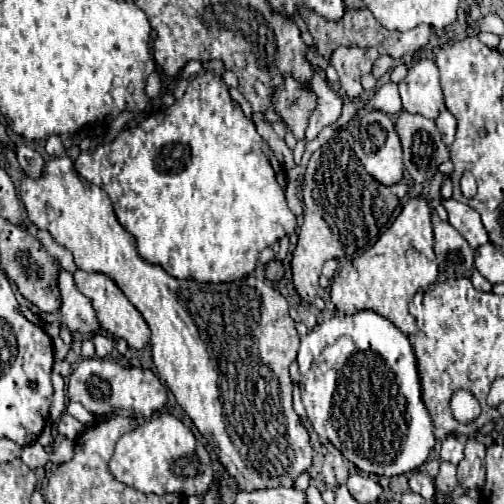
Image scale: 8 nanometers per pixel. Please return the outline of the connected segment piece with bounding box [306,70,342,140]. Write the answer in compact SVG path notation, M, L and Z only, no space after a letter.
M320 70L312 72L310 86L318 96L318 108L314 110L314 114L310 118L310 126L306 128L306 140L316 138L318 132L324 126L336 122L340 112L342 112L342 98L328 86L328 82L326 82L326 78L324 78L324 74Z

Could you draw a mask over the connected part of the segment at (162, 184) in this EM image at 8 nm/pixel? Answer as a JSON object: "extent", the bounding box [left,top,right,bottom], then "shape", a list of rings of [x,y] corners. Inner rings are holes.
{"extent":[74,72,296,282],"shape":[[[206,72],[202,76],[196,76],[190,82],[190,88],[186,90],[184,98],[174,102],[170,108],[164,108],[156,114],[152,114],[150,118],[146,118],[144,122],[138,124],[138,128],[134,130],[124,130],[120,132],[120,136],[106,146],[96,146],[90,152],[82,152],[76,162],[74,162],[78,174],[82,178],[86,178],[88,182],[102,186],[108,196],[112,198],[114,204],[114,212],[118,216],[118,222],[136,238],[138,244],[138,254],[142,260],[146,260],[148,264],[158,264],[162,266],[170,276],[178,278],[178,280],[196,280],[196,282],[234,282],[238,278],[244,278],[248,274],[254,272],[256,262],[258,262],[258,254],[272,246],[274,242],[278,242],[284,234],[292,234],[296,228],[296,216],[292,214],[292,210],[286,204],[286,174],[284,174],[284,166],[278,162],[278,158],[274,156],[272,148],[268,146],[268,142],[256,132],[254,122],[248,120],[242,112],[242,108],[232,100],[228,86],[224,84],[222,76],[214,72]]]}

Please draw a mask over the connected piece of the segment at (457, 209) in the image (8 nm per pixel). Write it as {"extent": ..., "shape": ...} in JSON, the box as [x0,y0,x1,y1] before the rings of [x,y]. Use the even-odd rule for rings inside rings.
{"extent":[442,200,488,250],"shape":[[[442,200],[442,206],[448,210],[448,222],[468,240],[470,248],[476,250],[478,246],[488,242],[488,234],[480,222],[480,214],[470,206],[456,202],[456,200]]]}

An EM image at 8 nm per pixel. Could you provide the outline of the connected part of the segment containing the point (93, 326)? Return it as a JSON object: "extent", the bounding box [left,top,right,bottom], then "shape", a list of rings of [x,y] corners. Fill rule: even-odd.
{"extent":[58,270,98,336],"shape":[[[66,270],[60,272],[58,276],[58,284],[60,284],[60,294],[62,294],[62,320],[64,324],[72,330],[72,332],[80,332],[84,336],[92,336],[98,332],[98,320],[96,320],[96,312],[92,308],[90,298],[86,298],[78,288],[76,282],[72,278],[72,274],[68,274]]]}

